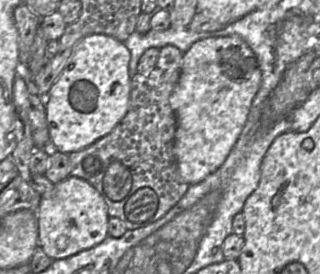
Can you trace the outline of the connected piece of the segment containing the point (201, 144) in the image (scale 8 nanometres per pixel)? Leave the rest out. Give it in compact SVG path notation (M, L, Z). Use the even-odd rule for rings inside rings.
M238 35L200 39L183 54L180 77L170 96L170 105L176 117L174 156L185 182L190 185L200 183L224 163L245 126L261 81L257 57Z

